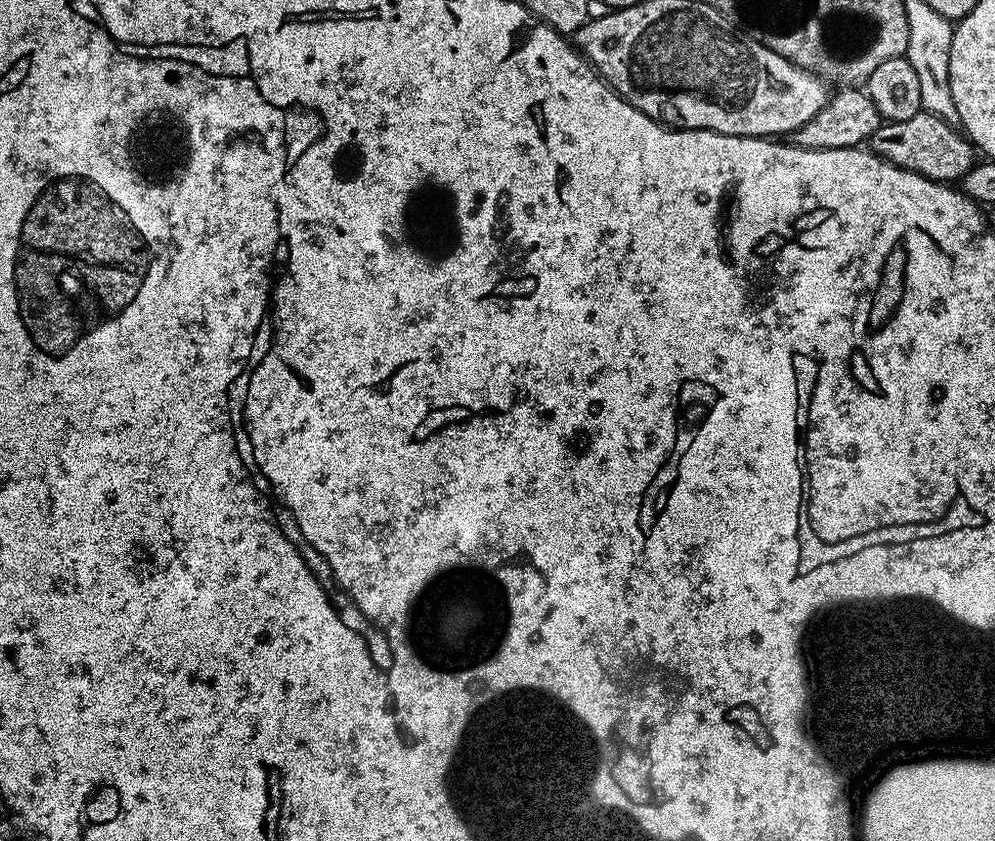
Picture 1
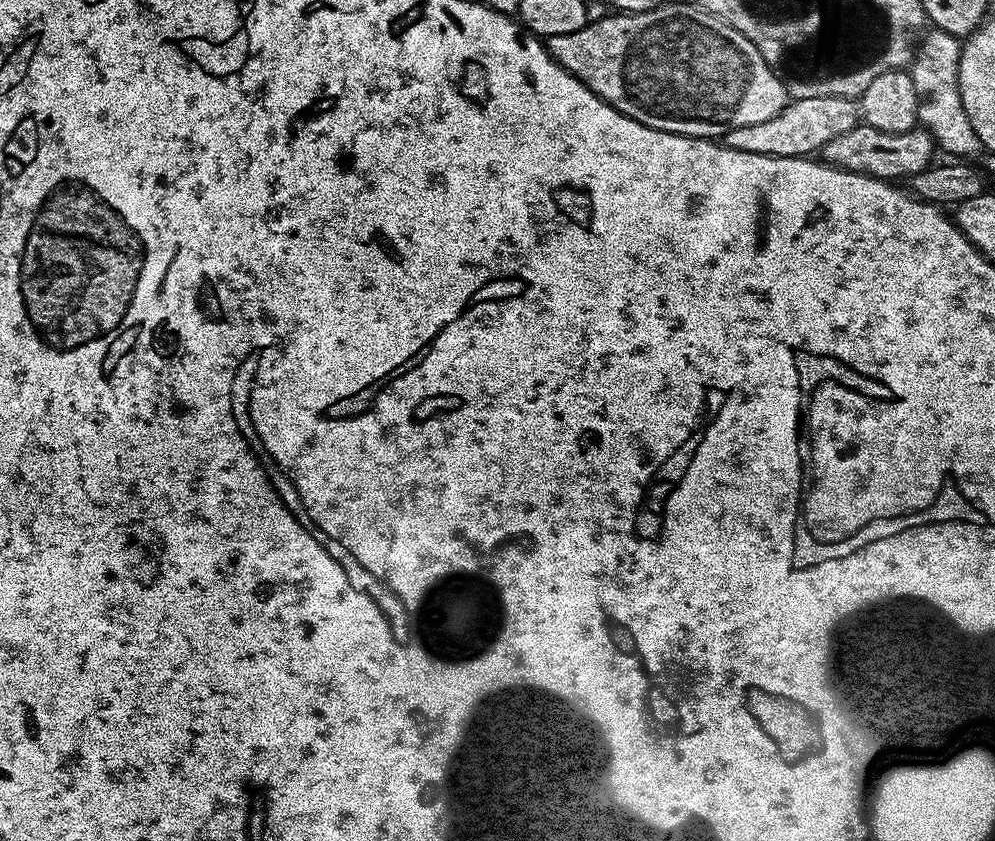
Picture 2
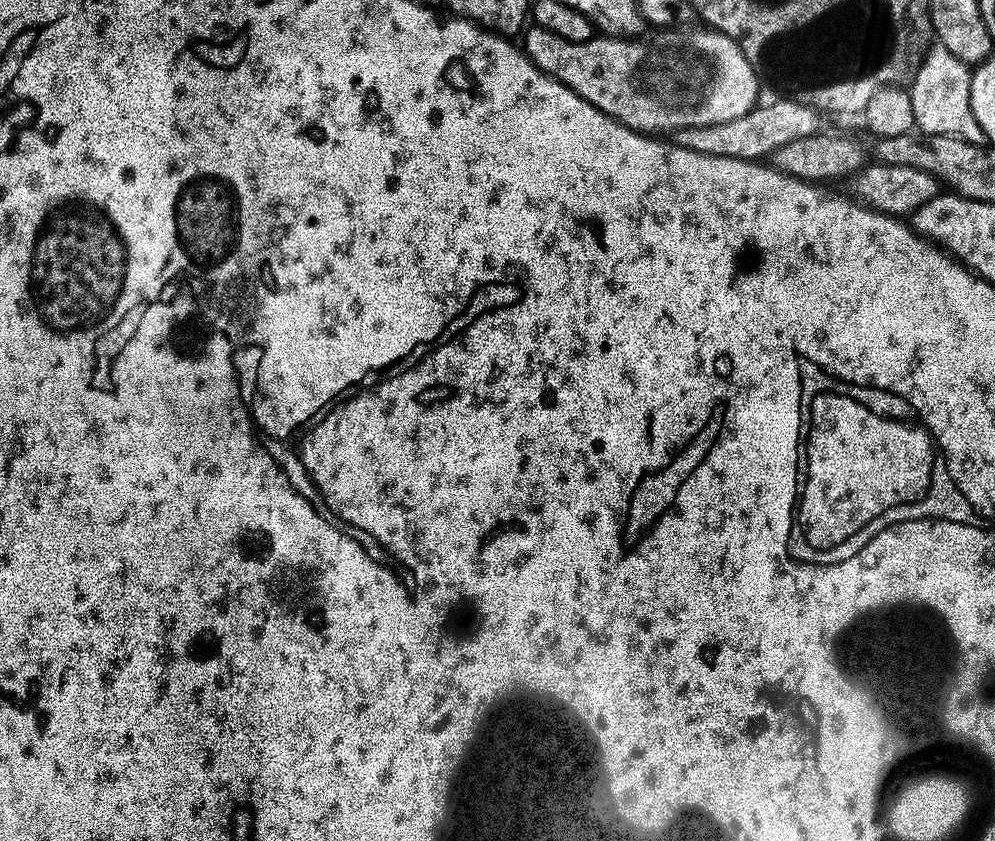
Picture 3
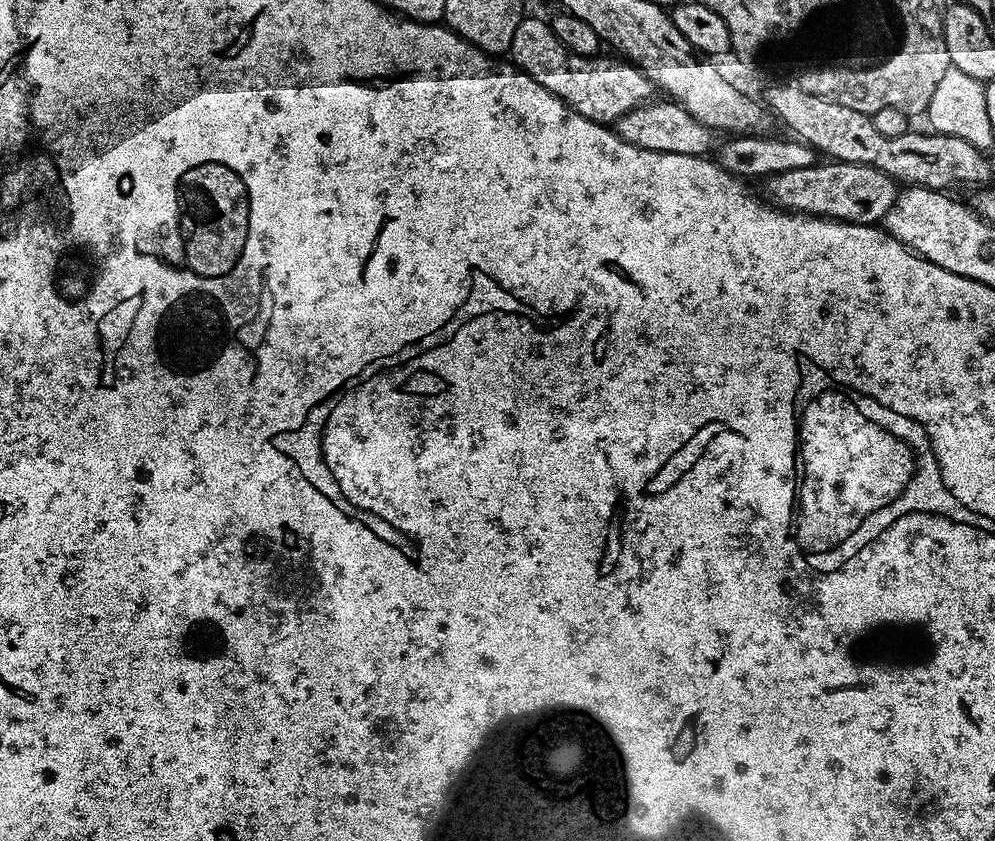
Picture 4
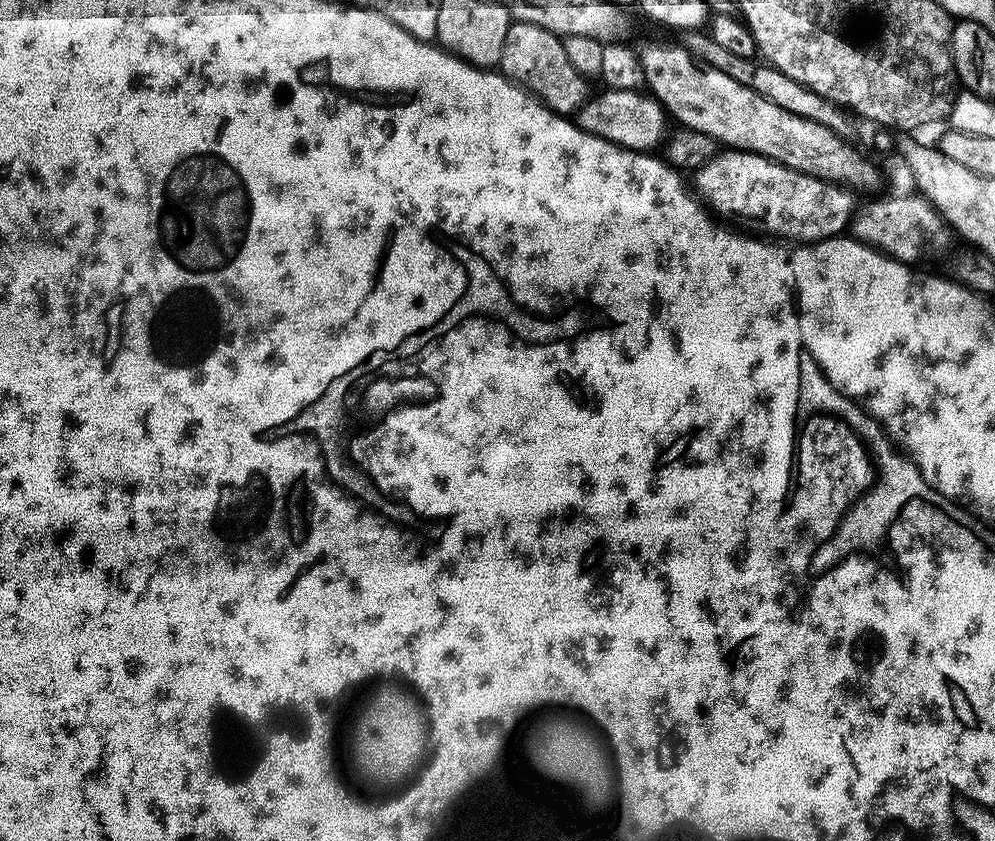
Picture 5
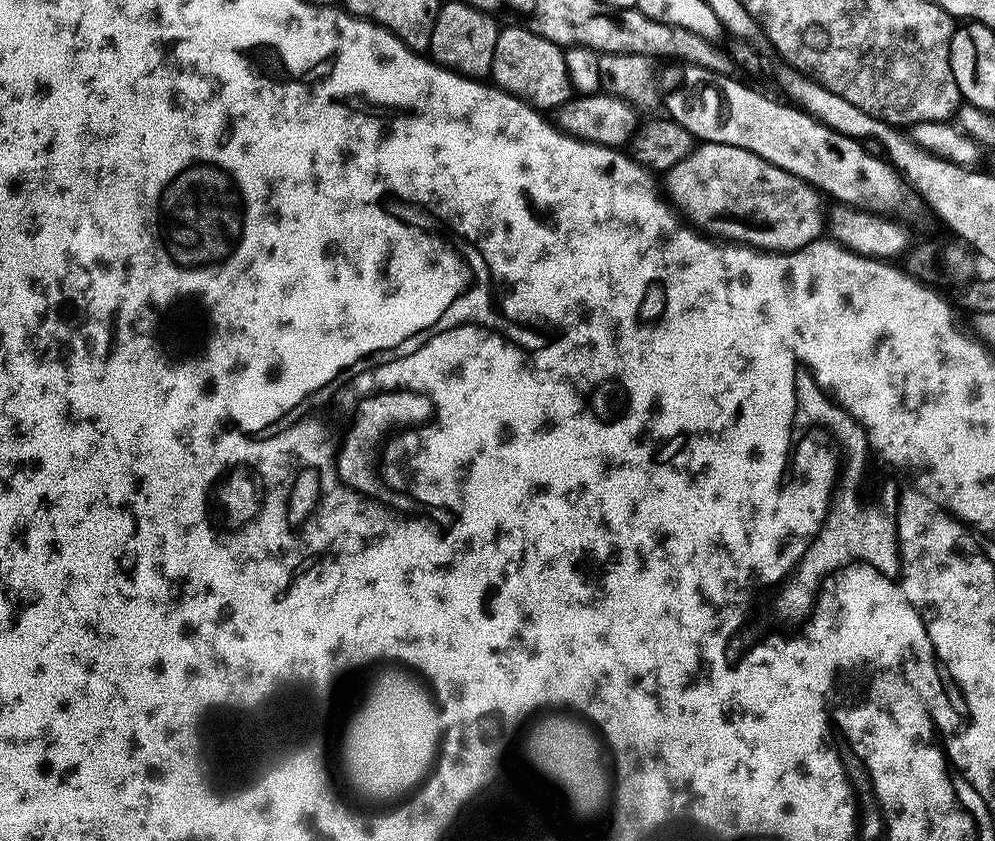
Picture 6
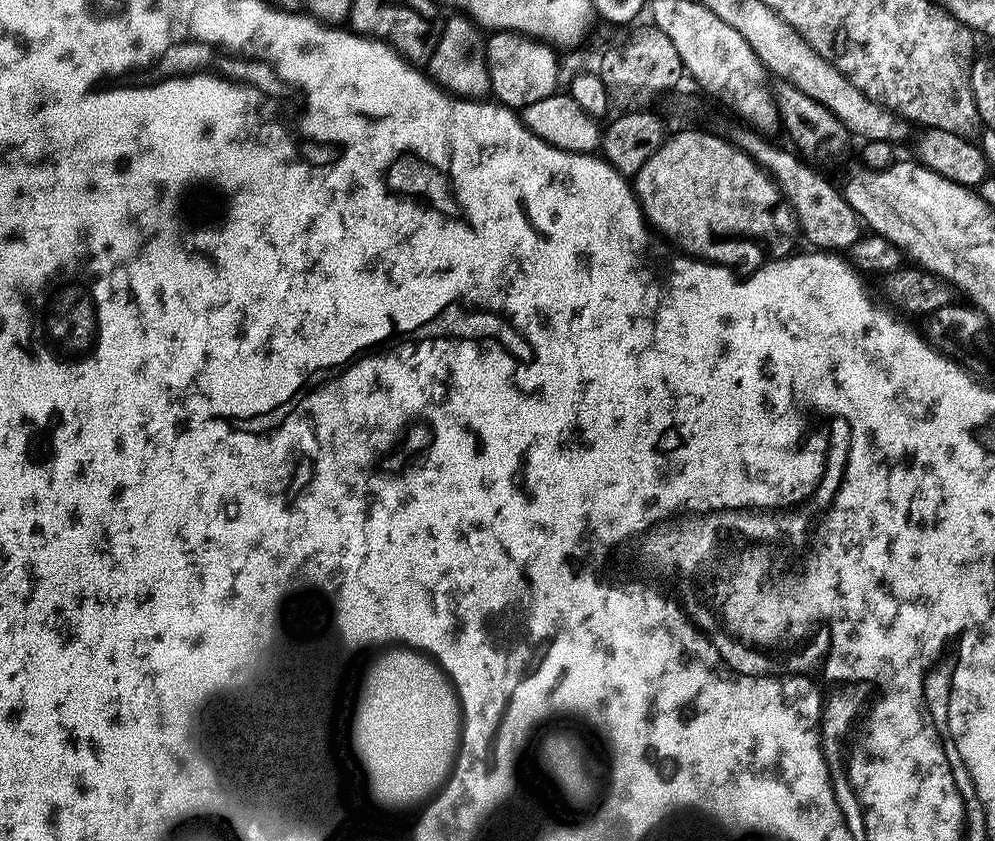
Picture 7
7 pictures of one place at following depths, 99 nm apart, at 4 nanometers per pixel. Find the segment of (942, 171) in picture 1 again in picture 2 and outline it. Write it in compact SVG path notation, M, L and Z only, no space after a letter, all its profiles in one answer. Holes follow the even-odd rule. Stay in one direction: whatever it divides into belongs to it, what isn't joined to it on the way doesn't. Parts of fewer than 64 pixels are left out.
M863 122L857 123L846 134L838 134L820 148L819 159L834 168L844 168L848 172L860 172L863 176L872 176L876 180L900 182L900 179L911 178L932 163L934 141L925 128L919 126L906 130L902 134L886 134L882 130L874 130L874 126Z

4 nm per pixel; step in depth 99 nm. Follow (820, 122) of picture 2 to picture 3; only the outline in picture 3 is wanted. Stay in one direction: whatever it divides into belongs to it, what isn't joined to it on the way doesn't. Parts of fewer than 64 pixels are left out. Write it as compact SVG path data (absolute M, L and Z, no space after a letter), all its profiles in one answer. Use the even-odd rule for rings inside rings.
M791 98L783 99L776 100L773 104L757 103L755 108L742 114L742 118L730 118L728 122L718 122L710 126L682 128L675 133L675 143L682 148L689 148L702 154L763 161L778 146L784 146L786 142L794 142L794 138L815 136L818 131L817 109L813 108L811 104L799 104L797 100Z

